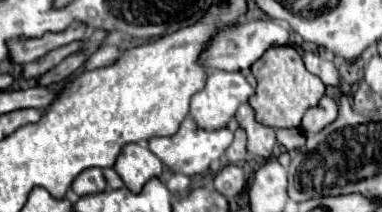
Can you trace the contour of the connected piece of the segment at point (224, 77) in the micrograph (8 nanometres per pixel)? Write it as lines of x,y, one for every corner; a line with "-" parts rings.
211,71
205,87
191,99
191,117
201,129
221,129
251,95
253,87
239,71

